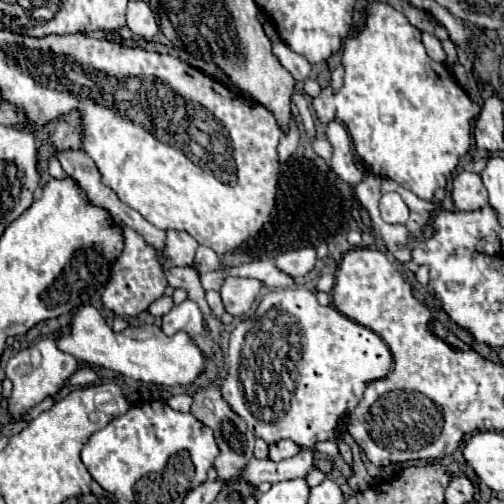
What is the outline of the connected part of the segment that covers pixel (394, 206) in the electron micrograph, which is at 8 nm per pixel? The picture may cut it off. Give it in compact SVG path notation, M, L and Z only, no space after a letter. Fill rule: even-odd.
M386 192L380 200L382 220L388 224L406 224L408 222L408 206L400 198L398 192Z

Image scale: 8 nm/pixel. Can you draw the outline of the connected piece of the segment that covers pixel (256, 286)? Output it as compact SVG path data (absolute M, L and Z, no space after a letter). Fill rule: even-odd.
M226 276L222 290L220 290L226 312L230 312L232 316L242 316L244 312L250 310L250 306L254 304L254 300L262 292L262 288L264 288L264 282L260 282L256 278Z

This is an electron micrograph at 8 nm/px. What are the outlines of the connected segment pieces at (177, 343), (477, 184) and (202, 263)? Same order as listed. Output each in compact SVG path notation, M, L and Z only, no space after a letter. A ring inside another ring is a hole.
M82 306L78 310L78 314L70 322L70 334L62 338L62 342L58 342L58 348L66 350L68 354L74 354L86 364L116 370L132 380L140 380L146 384L164 386L192 384L204 372L208 362L206 354L182 330L174 336L166 336L160 326L152 328L152 332L142 330L142 326L128 326L126 330L114 334L94 306Z
M468 170L460 172L454 178L452 200L458 212L472 212L484 208L488 204L488 198L486 198L486 188L482 184L482 178Z
M198 248L198 252L196 252L196 268L198 270L220 270L224 266L222 266L222 262L216 256L214 250L210 250L210 248Z

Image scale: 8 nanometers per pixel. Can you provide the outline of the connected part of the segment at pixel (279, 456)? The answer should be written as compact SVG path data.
M280 440L274 446L270 446L270 460L280 462L284 458L290 458L290 456L298 454L298 452L300 452L300 446L296 442L292 442L292 440Z

